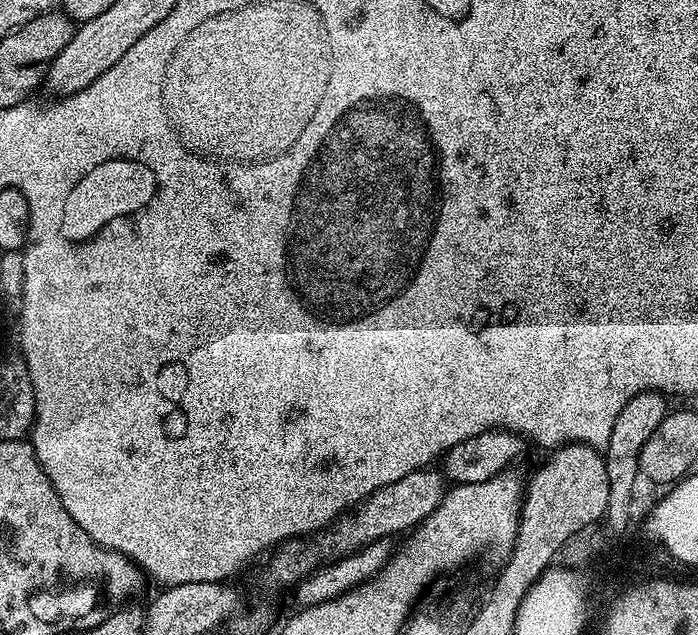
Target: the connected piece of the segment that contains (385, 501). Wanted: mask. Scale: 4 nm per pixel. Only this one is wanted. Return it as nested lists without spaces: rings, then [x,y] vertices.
[[[419,468],[417,472],[406,474],[406,478],[398,478],[398,482],[390,482],[390,486],[382,486],[377,492],[365,496],[360,504],[335,521],[336,532],[327,533],[329,557],[346,556],[376,540],[395,537],[395,532],[407,534],[421,524],[442,502],[446,491],[443,471],[432,471],[428,468]]]

